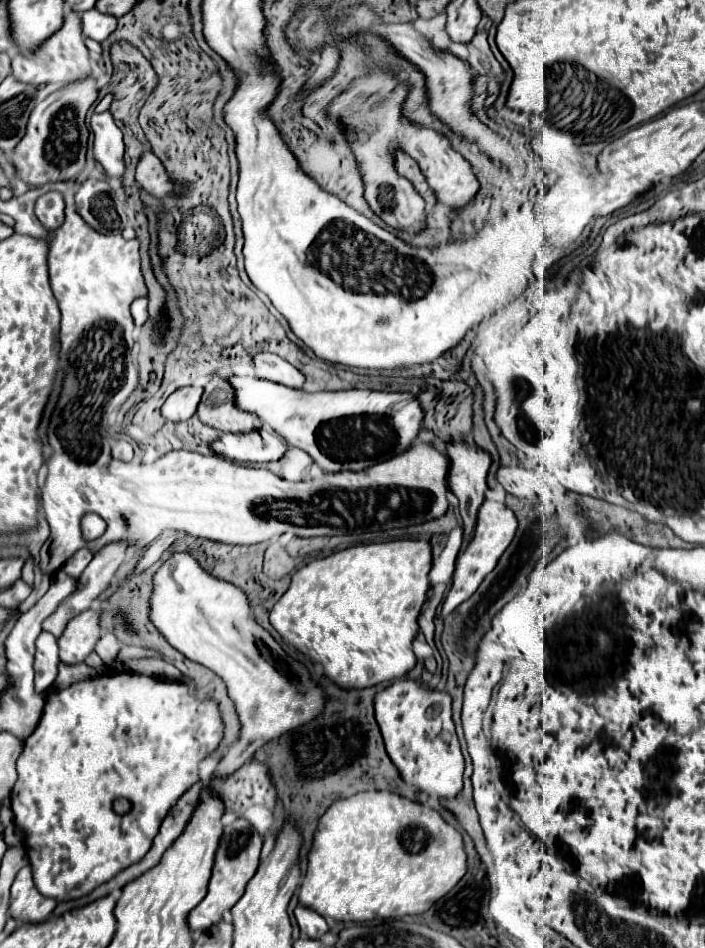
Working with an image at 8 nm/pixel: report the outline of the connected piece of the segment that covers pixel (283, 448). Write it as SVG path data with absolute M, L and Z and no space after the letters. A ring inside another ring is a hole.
M257 430L249 434L221 434L215 442L209 444L209 448L213 454L239 464L275 462L287 452L287 444L269 430Z

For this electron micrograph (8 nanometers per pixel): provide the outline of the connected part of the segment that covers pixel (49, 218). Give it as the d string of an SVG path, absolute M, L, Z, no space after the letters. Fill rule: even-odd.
M47 192L43 194L37 202L35 202L35 214L43 219L43 226L47 230L55 230L59 228L59 224L63 224L63 196L59 192Z

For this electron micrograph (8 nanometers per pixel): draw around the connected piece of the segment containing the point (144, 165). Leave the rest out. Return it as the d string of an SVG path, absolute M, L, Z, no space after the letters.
M143 152L139 162L137 162L137 170L135 170L135 182L149 192L151 196L165 200L171 194L175 194L175 186L171 186L171 180L163 168L163 164L159 162L159 158L153 152Z

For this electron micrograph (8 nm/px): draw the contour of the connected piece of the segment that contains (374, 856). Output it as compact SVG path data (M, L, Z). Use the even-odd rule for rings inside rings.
M387 790L337 800L319 820L299 902L337 922L415 916L449 894L467 872L463 836L429 806Z

